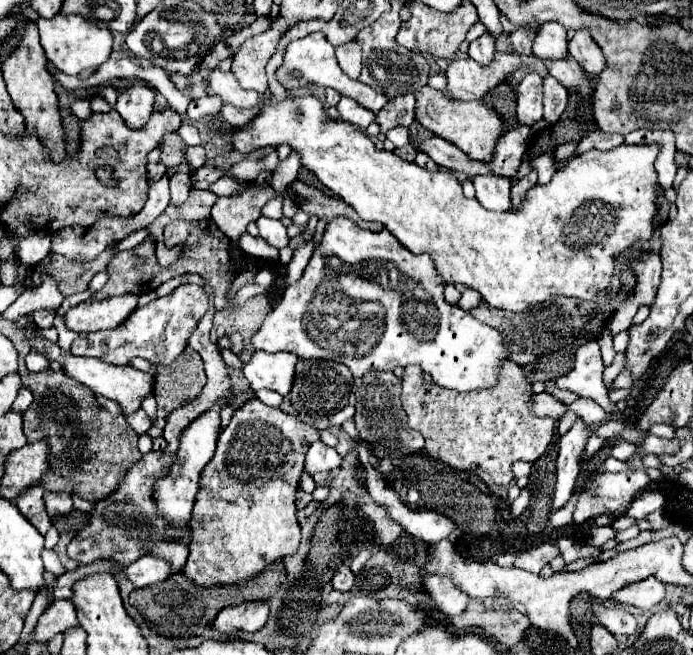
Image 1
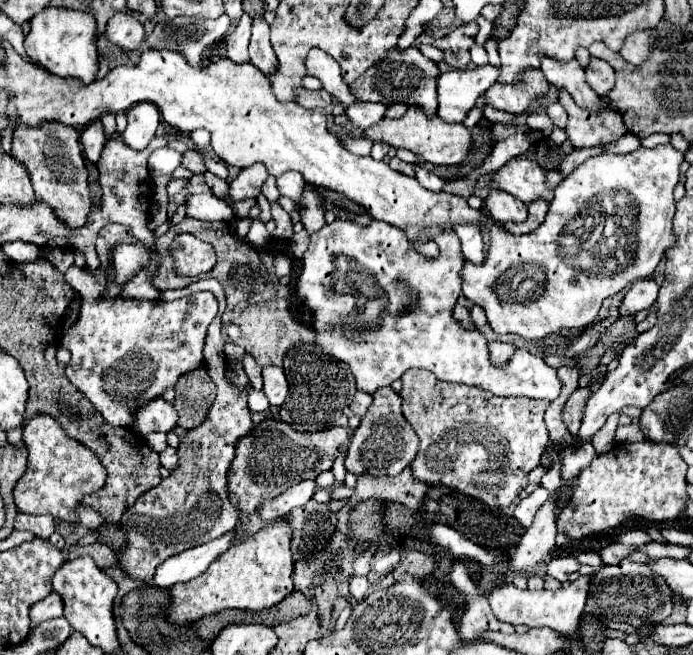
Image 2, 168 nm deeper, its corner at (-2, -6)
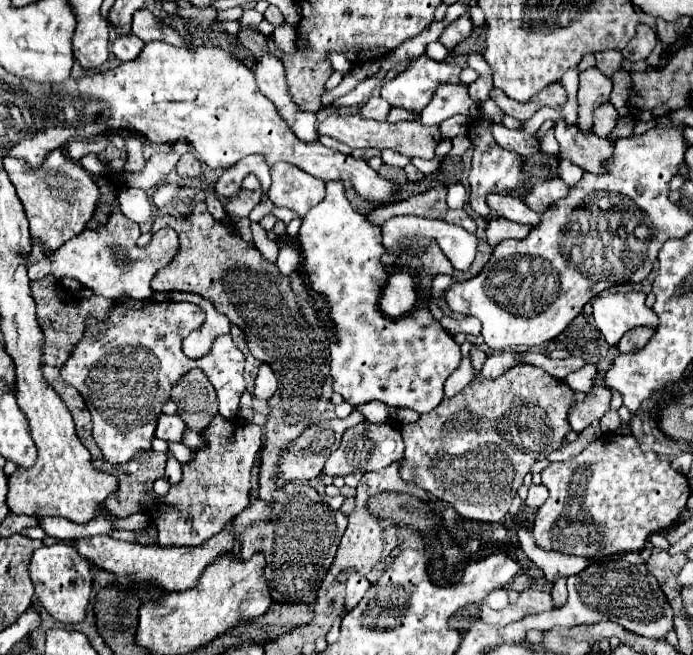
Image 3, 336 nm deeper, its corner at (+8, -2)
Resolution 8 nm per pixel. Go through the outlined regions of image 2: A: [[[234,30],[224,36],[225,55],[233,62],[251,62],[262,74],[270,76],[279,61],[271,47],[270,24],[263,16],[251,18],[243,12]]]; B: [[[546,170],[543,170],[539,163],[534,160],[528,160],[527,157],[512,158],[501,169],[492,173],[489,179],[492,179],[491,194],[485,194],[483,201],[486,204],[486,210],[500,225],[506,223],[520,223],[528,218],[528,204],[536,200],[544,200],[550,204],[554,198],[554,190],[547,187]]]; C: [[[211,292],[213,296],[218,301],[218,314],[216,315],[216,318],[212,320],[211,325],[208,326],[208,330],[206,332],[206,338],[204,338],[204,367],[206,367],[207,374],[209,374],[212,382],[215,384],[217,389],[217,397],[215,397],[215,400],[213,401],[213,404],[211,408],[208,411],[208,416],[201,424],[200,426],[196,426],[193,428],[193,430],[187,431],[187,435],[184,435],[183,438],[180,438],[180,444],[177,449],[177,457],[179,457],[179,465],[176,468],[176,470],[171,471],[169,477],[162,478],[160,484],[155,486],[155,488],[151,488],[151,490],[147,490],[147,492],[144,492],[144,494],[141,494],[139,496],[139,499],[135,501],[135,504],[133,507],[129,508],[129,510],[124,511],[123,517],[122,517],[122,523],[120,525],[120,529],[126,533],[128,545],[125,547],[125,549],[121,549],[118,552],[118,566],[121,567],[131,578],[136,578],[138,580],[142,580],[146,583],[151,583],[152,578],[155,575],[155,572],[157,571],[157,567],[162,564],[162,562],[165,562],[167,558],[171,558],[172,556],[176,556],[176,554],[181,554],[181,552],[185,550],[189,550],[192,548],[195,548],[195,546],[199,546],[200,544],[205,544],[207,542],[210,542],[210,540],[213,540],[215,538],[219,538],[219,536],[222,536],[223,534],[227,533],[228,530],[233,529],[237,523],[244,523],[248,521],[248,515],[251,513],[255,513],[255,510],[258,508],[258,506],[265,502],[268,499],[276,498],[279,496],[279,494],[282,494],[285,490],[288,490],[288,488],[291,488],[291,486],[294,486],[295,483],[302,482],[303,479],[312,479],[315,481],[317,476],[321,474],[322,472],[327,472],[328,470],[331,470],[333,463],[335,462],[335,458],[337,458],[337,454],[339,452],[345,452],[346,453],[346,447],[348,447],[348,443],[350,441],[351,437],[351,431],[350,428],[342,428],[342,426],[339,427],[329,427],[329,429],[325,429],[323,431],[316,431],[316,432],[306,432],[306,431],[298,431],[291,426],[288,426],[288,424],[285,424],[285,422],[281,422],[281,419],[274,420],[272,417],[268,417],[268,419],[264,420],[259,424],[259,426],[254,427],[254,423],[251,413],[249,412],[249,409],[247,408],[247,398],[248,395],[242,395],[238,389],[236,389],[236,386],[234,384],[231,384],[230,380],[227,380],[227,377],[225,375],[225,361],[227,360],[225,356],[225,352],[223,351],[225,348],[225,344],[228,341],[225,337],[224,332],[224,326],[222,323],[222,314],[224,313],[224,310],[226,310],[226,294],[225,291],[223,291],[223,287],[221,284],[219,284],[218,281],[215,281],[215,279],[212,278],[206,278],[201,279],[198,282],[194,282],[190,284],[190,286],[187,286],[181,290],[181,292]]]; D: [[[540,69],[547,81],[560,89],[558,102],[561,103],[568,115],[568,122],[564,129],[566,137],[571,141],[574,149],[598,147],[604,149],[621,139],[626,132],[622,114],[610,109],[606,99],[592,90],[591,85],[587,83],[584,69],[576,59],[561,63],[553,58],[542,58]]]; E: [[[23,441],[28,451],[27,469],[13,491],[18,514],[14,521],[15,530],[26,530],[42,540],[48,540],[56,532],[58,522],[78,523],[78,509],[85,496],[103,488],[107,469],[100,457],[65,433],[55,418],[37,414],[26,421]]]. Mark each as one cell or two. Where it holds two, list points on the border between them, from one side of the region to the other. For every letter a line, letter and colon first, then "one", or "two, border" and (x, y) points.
A: two, border (253, 19), (247, 47), (250, 60)
B: two, border (491, 188), (507, 191), (527, 205)
C: two, border (254, 427), (235, 446), (235, 454), (227, 474), (228, 495), (239, 510), (239, 522)
D: two, border (560, 90), (564, 89), (577, 105), (585, 109), (609, 109)
E: two, border (18, 512), (50, 513), (57, 522)

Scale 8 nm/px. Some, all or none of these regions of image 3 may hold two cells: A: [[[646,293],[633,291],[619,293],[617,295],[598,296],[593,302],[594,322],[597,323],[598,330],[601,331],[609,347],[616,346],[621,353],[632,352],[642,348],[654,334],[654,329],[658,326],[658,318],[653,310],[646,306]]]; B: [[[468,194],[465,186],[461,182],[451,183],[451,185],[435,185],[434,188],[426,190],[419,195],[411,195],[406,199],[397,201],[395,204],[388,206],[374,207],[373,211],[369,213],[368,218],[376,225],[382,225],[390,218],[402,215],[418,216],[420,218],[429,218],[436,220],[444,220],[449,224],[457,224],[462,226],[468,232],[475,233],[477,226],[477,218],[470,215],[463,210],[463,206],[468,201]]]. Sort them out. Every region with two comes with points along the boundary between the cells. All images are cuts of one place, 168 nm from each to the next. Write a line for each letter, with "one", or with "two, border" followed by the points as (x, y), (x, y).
A: two, border (653, 329), (648, 325), (642, 324), (632, 327), (616, 345)
B: two, border (448, 185), (445, 196), (446, 203), (452, 208), (462, 209)

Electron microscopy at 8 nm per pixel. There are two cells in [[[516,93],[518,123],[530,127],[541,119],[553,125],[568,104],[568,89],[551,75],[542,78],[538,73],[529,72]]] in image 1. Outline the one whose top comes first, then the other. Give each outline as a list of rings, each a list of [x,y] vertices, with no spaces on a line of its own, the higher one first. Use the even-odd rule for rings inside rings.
[[[529,72],[517,86],[516,118],[518,123],[532,126],[543,119],[544,92],[543,78],[538,73]]]
[[[551,75],[543,78],[542,88],[544,92],[543,119],[553,125],[567,107],[568,89]]]

